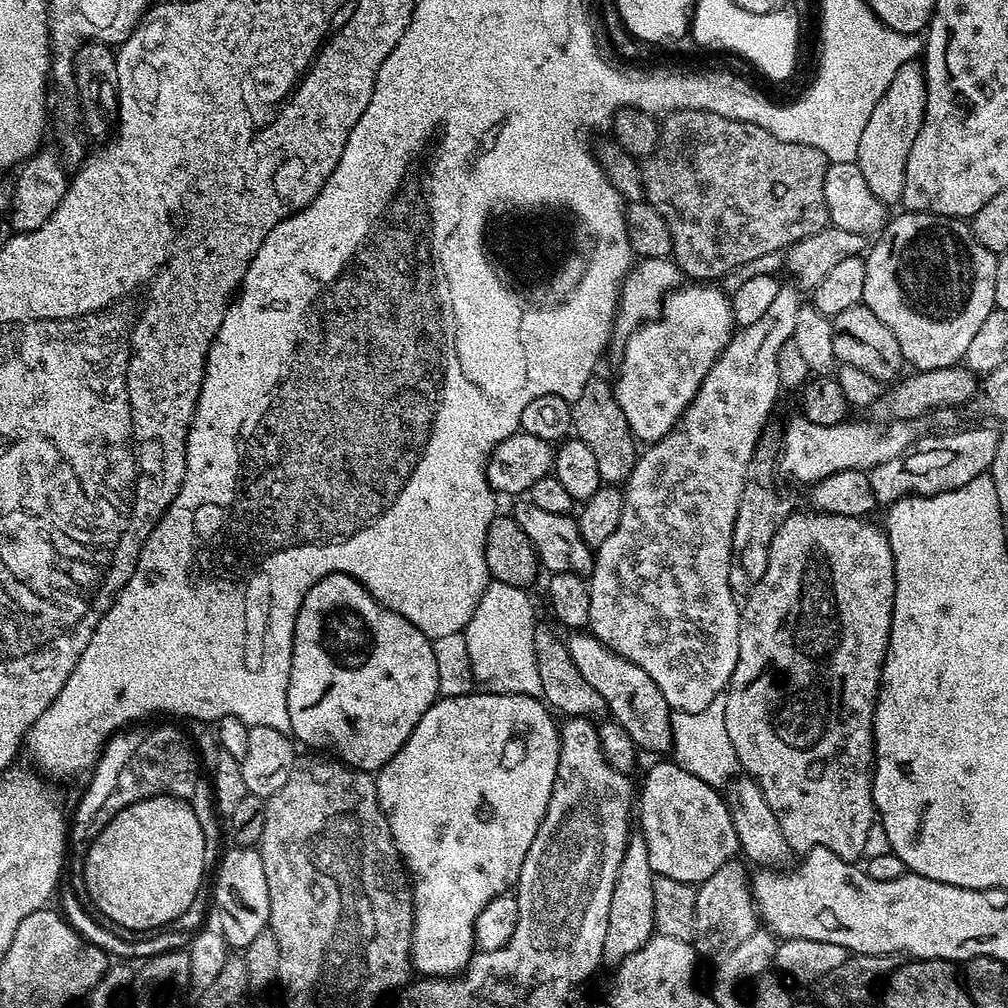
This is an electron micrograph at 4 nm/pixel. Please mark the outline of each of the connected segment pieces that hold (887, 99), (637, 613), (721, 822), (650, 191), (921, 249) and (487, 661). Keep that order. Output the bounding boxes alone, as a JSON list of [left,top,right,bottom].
[[854,62,928,206],[588,287,802,713],[638,763,730,886],[642,108,830,281],[862,211,998,372],[463,583,542,696]]

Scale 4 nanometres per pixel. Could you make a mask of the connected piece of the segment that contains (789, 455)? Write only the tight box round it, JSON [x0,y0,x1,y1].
[780,414,884,486]

